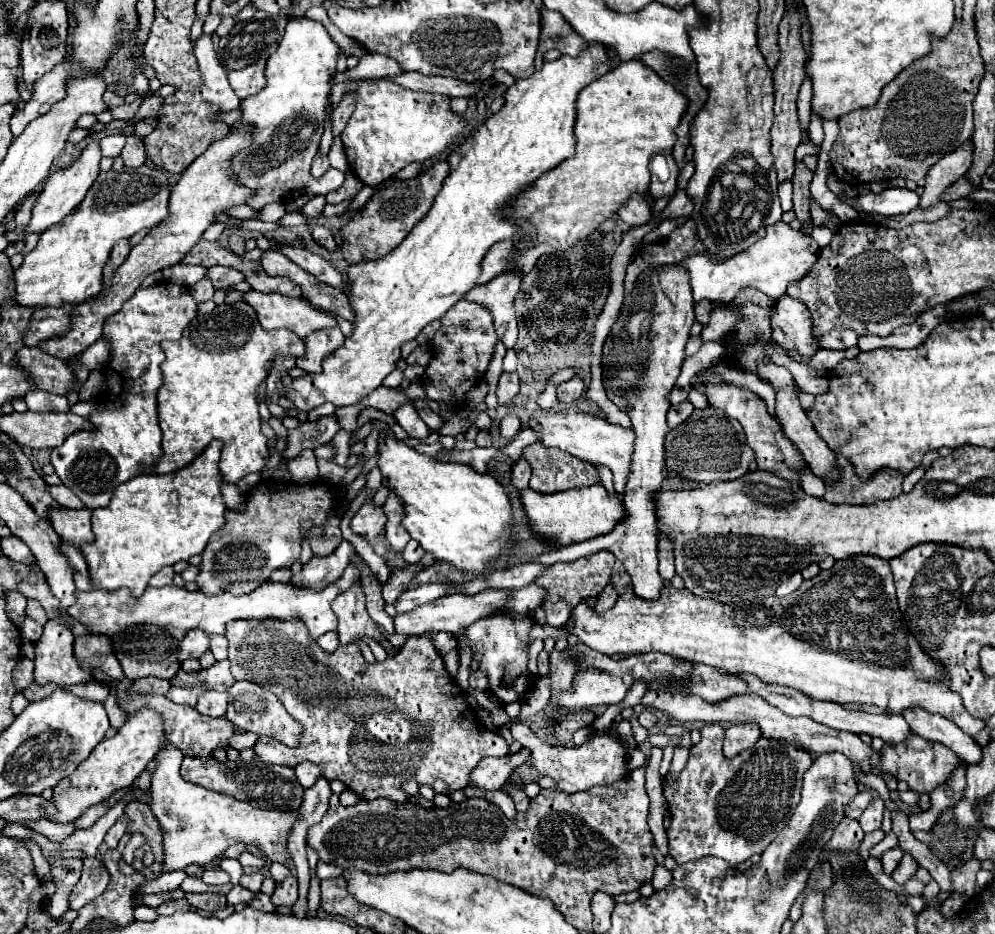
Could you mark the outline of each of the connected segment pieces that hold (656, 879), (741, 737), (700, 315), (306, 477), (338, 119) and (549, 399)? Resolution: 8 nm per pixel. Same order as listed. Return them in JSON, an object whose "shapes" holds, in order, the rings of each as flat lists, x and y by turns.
{"shapes":[[[656,867,656,873,654,873,654,877,652,877,652,887,654,887,654,891,662,891,662,889,666,889,668,885,670,885,670,881,672,881,672,873,668,871,668,869,664,869,664,867]],[[732,725,726,729,724,739,724,755,726,759,734,759,744,749,750,749,760,739,760,729,754,725]],[[702,301,702,303,696,305,696,321,698,321,698,323,708,325,710,313,712,313,712,303,710,303,710,301]],[[304,449,298,457,286,461,286,471,294,483,312,483,318,479,318,463,312,449]],[[344,95,342,101,340,101,340,105,332,111,332,135,334,135,334,139,342,135,348,119,350,119,350,115,352,115,352,111,354,111,352,95]],[[547,384,544,391,538,397,538,405,542,409,551,409,558,404,558,399,556,397,556,386,551,386]]]}

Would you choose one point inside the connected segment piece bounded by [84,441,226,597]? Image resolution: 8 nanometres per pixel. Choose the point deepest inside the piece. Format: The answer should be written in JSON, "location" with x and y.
{"location":[155,520]}

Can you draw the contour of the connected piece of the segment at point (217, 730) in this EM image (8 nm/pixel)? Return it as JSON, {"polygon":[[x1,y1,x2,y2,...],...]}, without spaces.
{"polygon":[[128,679,126,681,116,681,114,683,118,687,118,705,126,711,126,713,132,713,144,705,152,705,158,713,164,715,166,719,166,725,164,725,164,731,166,731,166,737,168,741,180,749,184,755,190,755,190,757,198,757,202,759,204,763,208,759,212,759,212,753,216,749,228,749,228,739,236,733,236,727,226,719,226,717,218,717,218,719,212,719,212,717,206,717,202,713,198,713,194,707,188,707,188,705,178,705,178,703,172,703,170,699,162,697,162,695,134,695,134,697,128,697,124,691,132,685]]}

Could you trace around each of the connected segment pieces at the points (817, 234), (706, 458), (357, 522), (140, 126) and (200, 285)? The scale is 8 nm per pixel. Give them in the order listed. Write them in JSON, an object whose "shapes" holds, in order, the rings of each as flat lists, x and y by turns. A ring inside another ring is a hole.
{"shapes":[[[826,226,814,227,811,234,812,238,818,243,821,248,830,243,833,235,833,231]],[[708,407,704,411,696,409,686,423,666,435,666,461,672,461,684,477,696,477,700,483,730,481,756,471,754,453,746,445,742,425,716,407]],[[368,501,352,517,350,527,352,527,352,531,362,535,364,539,372,541,384,529,384,523,386,523,384,507,382,505,374,505,374,501]],[[149,118,139,121,135,127,136,135,140,138,148,136,157,127,157,124,158,120,156,118]],[[204,278,191,287,190,293,192,293,192,296,196,299,197,303,201,303,212,300,215,289,212,282,209,279]]]}

